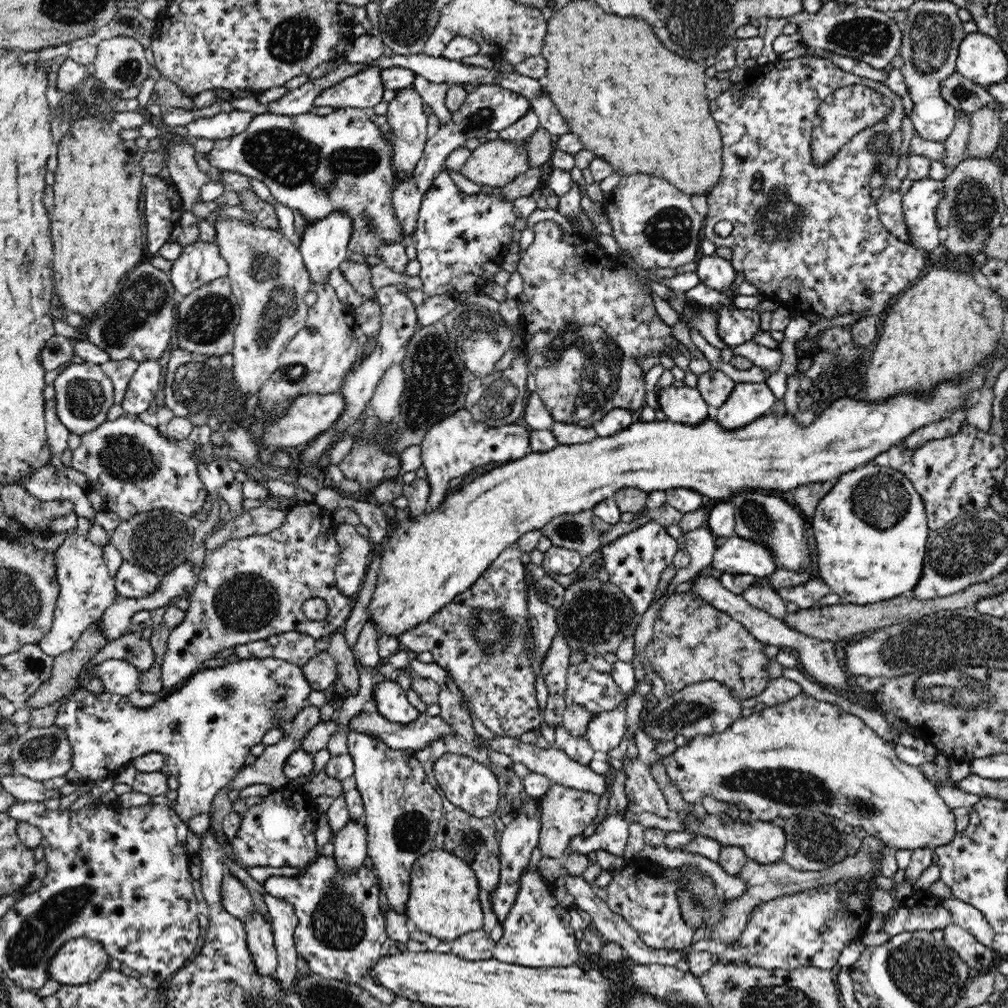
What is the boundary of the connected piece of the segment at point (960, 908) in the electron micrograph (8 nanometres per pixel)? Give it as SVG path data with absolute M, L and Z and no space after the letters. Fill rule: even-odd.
M956 898L946 899L942 903L950 911L954 924L965 928L984 946L992 946L995 934L980 909Z

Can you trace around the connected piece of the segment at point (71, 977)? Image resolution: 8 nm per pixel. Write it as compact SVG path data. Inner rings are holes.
M85 936L64 943L49 964L49 975L60 984L80 986L98 980L111 960L103 944Z

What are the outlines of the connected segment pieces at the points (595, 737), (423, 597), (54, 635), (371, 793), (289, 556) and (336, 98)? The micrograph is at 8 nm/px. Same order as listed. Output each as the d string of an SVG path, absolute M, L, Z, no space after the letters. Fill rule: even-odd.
M623 698L616 708L591 715L584 735L596 753L621 747L626 728L626 701L627 698Z
M995 352L988 354L982 362L978 362L972 370L968 370L966 376L958 376L958 378L944 378L942 382L936 382L932 386L932 390L928 392L896 392L894 396L888 396L880 402L862 402L862 400L854 400L854 398L838 398L834 400L810 426L804 426L802 423L796 421L796 418L786 410L782 414L769 411L764 416L758 416L758 418L752 420L750 424L744 424L744 426L736 428L725 428L719 423L719 420L712 412L708 418L700 420L700 424L684 424L668 421L665 418L659 416L654 421L638 420L628 425L628 428L624 428L620 432L616 432L612 436L596 436L594 440L588 441L586 444L571 444L571 445L556 445L550 450L544 452L532 451L526 456L518 458L518 460L511 460L504 463L483 475L475 478L469 484L462 486L461 490L448 494L443 500L443 503L433 511L424 513L419 519L408 519L405 522L401 522L399 526L394 529L392 536L388 538L388 546L384 548L382 554L382 566L380 566L380 576L378 576L378 586L376 586L376 592L374 592L374 598L370 602L370 613L374 623L378 625L380 629L380 636L388 634L390 636L398 636L402 632L407 632L412 628L418 626L418 624L426 623L433 615L436 615L438 610L441 610L448 602L452 602L456 596L468 591L470 586L485 572L486 568L503 552L504 549L514 547L516 540L518 540L523 534L526 534L528 530L541 530L548 524L549 520L552 520L558 514L564 514L564 512L570 512L570 514L576 514L576 512L582 512L582 510L590 510L596 506L599 502L606 500L613 496L616 490L626 488L628 486L632 488L638 488L644 492L654 492L655 490L668 490L668 488L686 488L699 492L701 495L708 496L709 498L718 498L723 501L729 501L736 494L741 494L752 488L752 490L792 490L810 483L823 483L832 480L832 478L838 478L848 470L856 469L862 465L868 465L883 452L886 452L894 445L898 445L902 442L906 436L912 434L915 430L928 426L939 420L946 420L950 418L956 412L964 412L968 409L967 400L970 397L977 398L978 392L983 387L988 372L991 370L990 364L996 359Z
M72 532L70 538L66 538L52 554L55 559L56 581L59 585L58 598L53 626L37 643L44 653L55 657L69 651L88 627L100 621L118 594L114 576L108 571L104 559L103 548L88 540L87 535L79 536Z
M356 731L347 734L347 745L348 755L354 761L355 788L360 791L365 810L363 826L367 834L367 856L373 862L376 875L380 878L379 882L384 887L387 902L396 912L404 914L404 904L408 900L410 868L415 860L431 850L430 846L439 833L443 815L442 795L428 782L423 766L410 749L391 749L382 740Z
M300 501L284 508L284 520L278 528L266 534L228 540L216 552L207 552L199 569L200 580L190 596L190 608L182 623L171 628L166 654L161 664L164 692L182 686L200 664L221 656L241 644L264 640L287 631L298 631L316 639L330 636L346 623L353 610L353 599L342 596L335 584L335 569L342 550L338 545L337 523L333 512L322 508L318 502ZM312 598L324 600L328 615L323 620L310 620L304 615L304 604Z
M373 61L356 75L325 89L316 98L313 106L332 106L336 109L351 107L371 111L382 102L384 90L381 69Z

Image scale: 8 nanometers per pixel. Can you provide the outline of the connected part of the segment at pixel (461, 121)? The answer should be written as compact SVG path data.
M480 85L472 90L464 105L452 113L452 119L442 124L432 138L428 138L423 154L413 172L416 184L423 193L430 188L432 180L442 172L448 155L462 148L469 141L476 141L484 137L490 131L500 133L502 130L518 121L524 114L529 112L530 102L520 94L506 90L499 85Z

